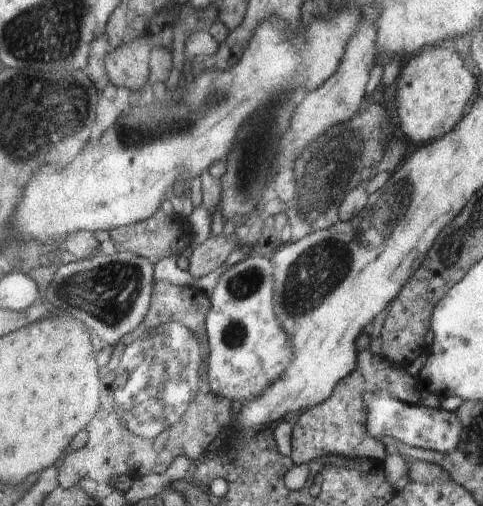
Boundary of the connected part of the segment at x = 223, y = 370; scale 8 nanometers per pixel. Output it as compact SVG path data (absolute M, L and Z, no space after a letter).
M248 257L229 267L221 275L212 295L212 307L206 317L206 335L210 343L208 377L211 390L216 396L232 399L238 405L258 399L292 363L295 351L286 333L280 329L276 319L274 295L272 295L272 263L266 257Z

